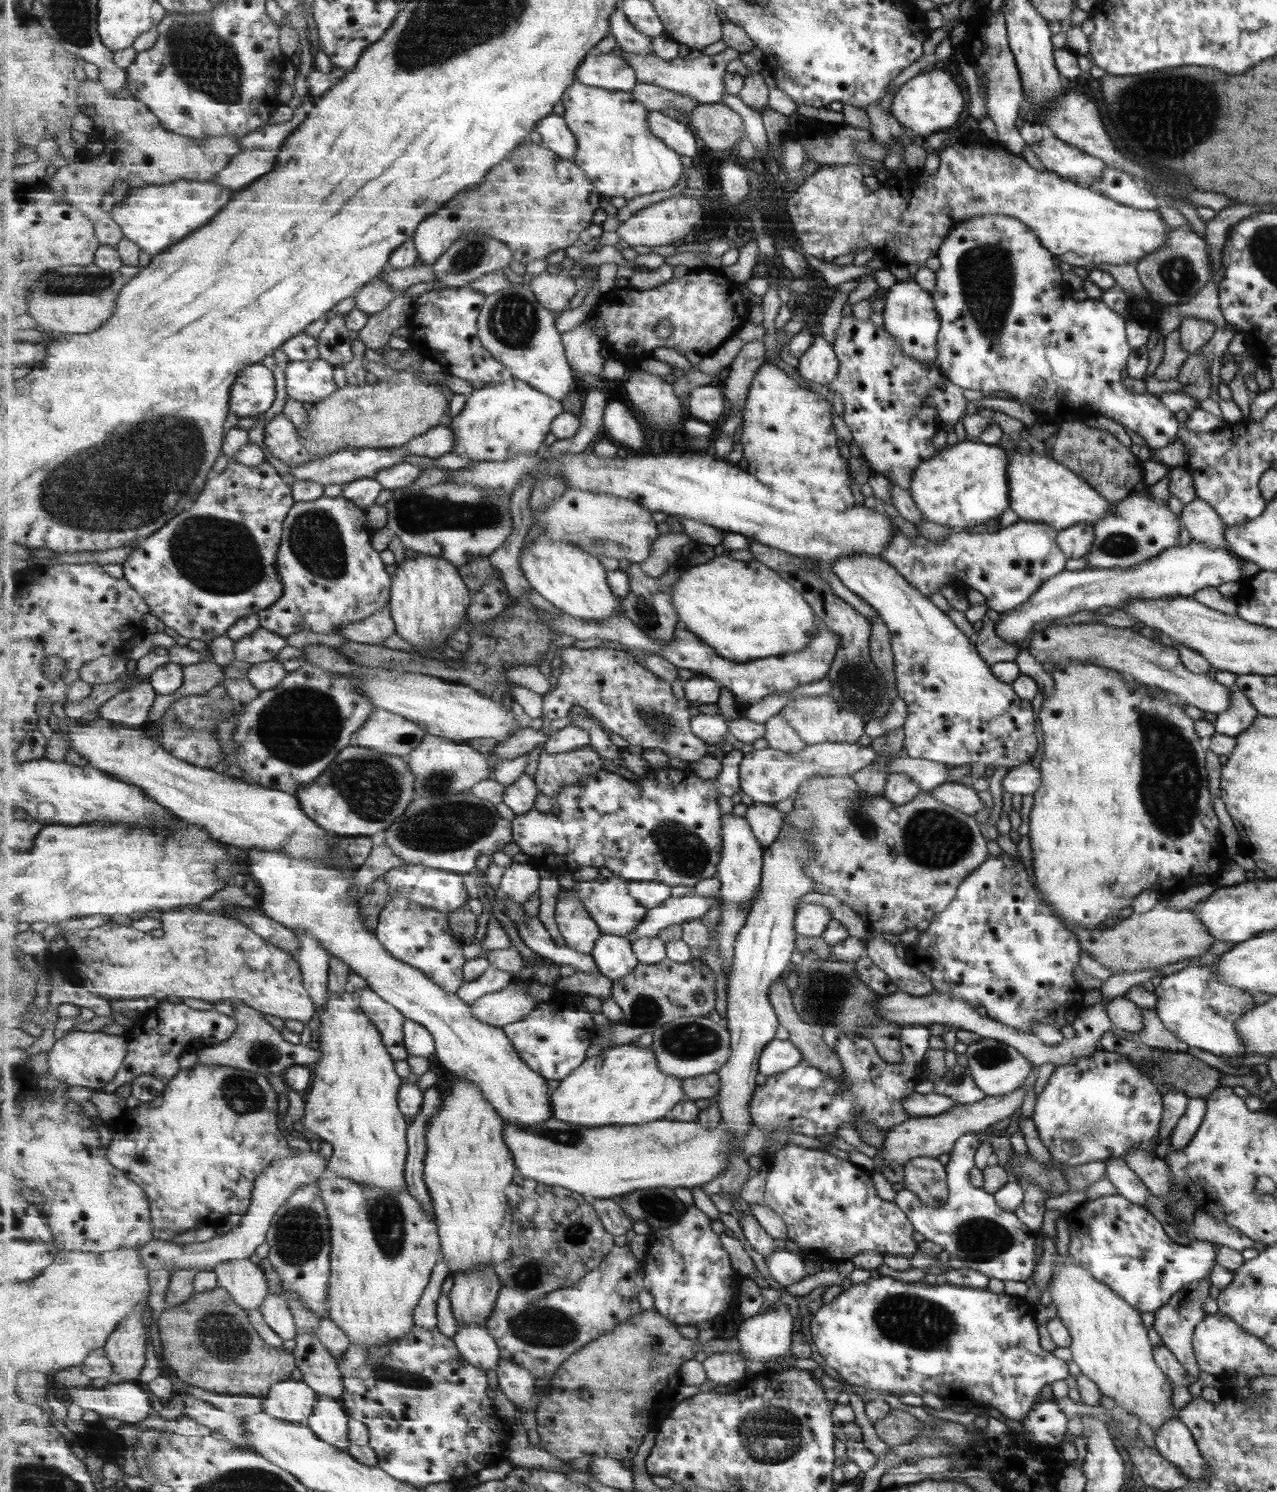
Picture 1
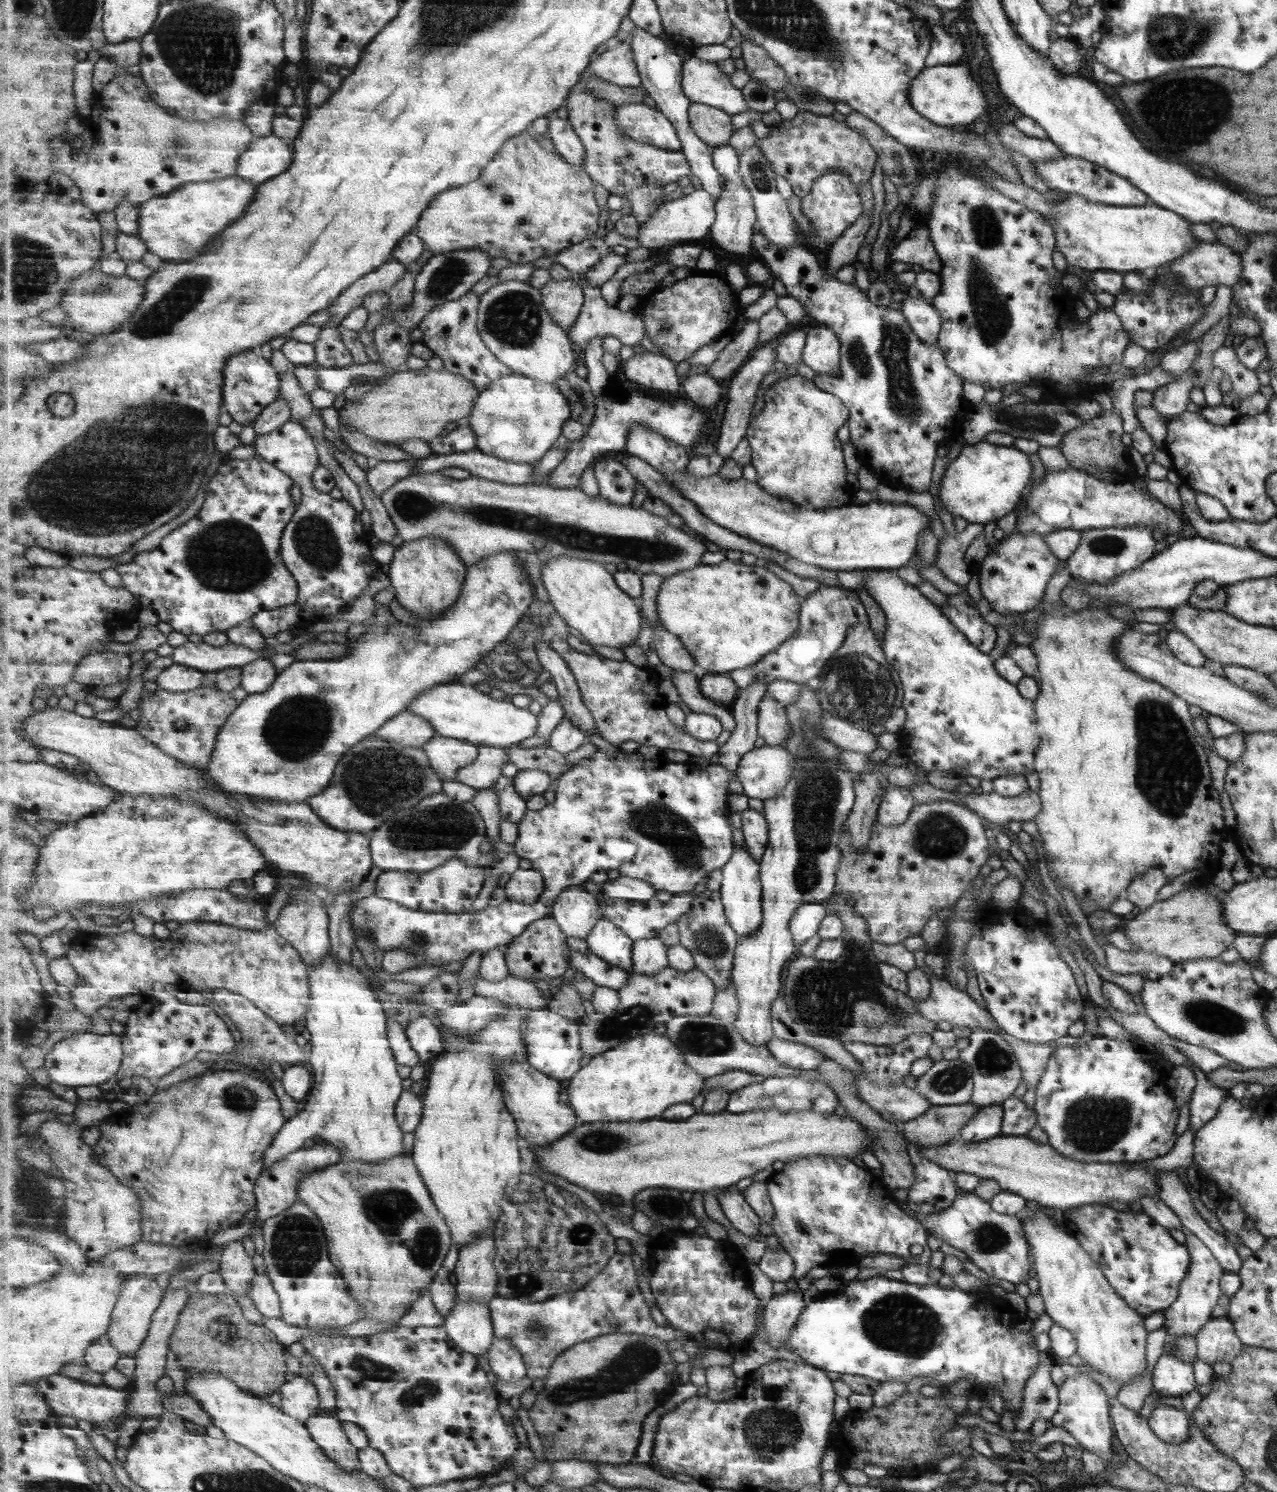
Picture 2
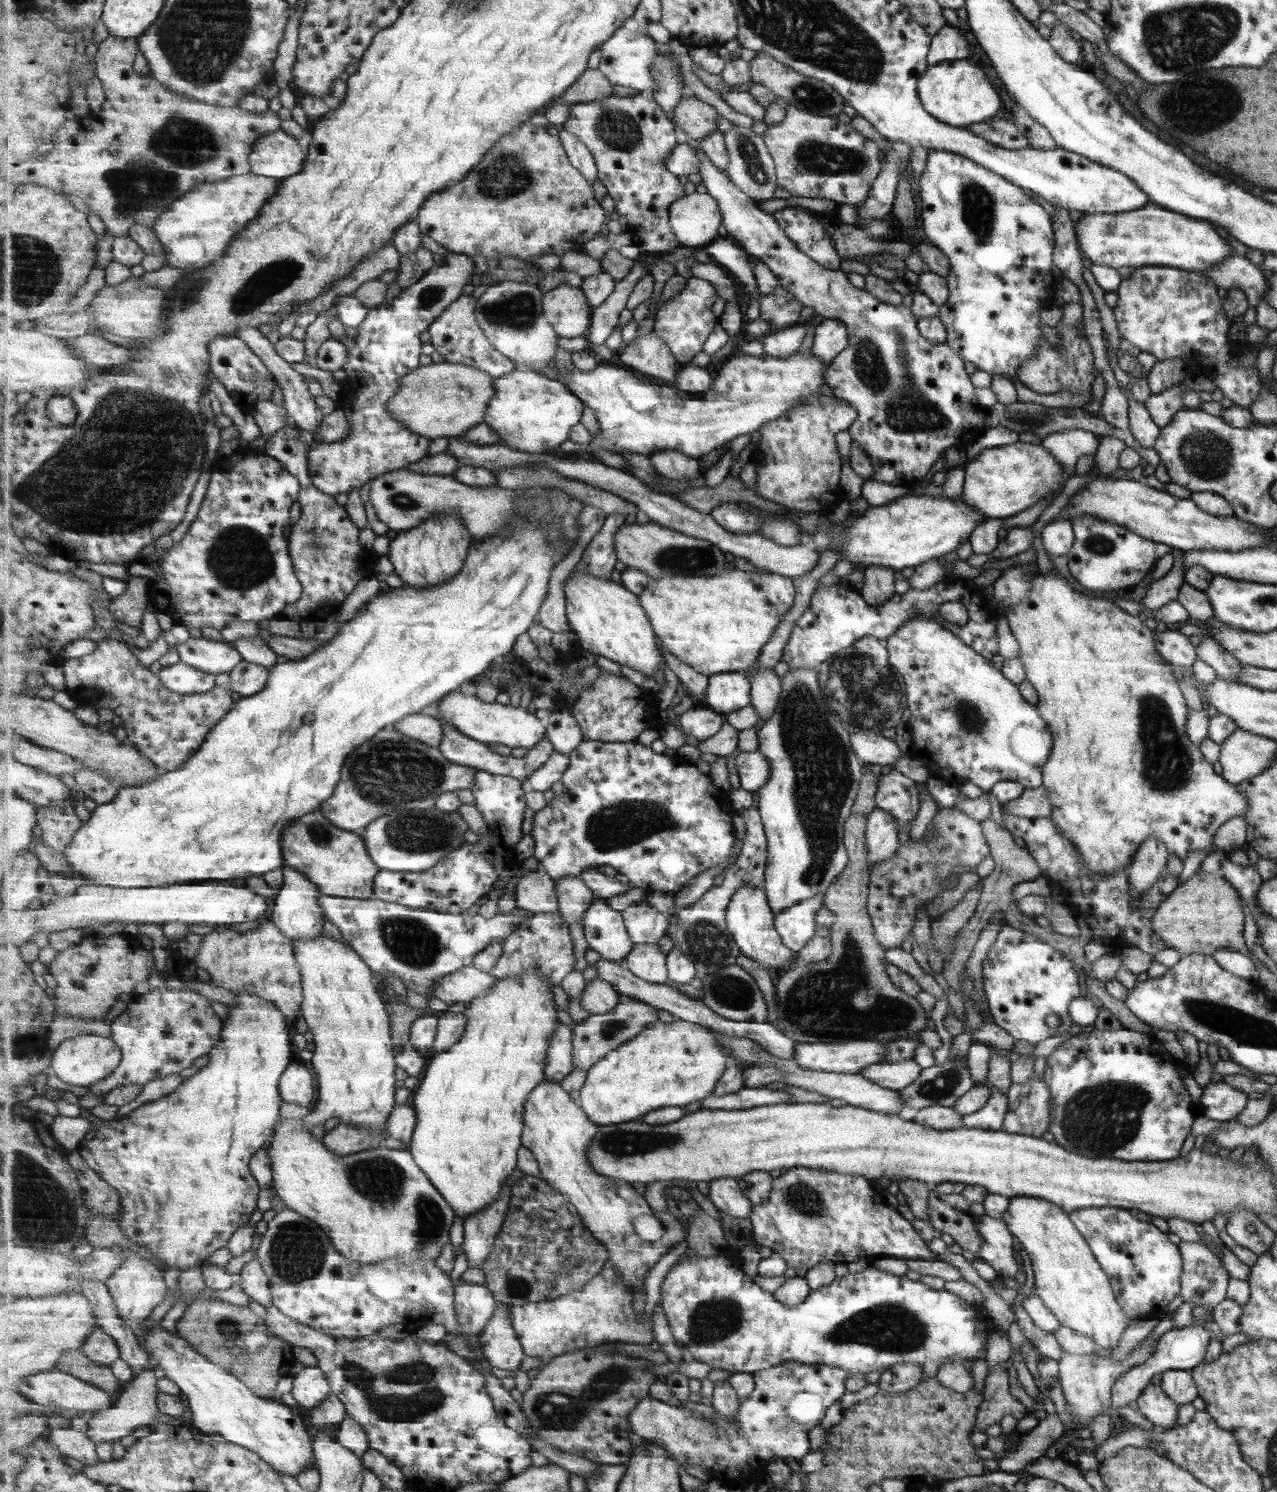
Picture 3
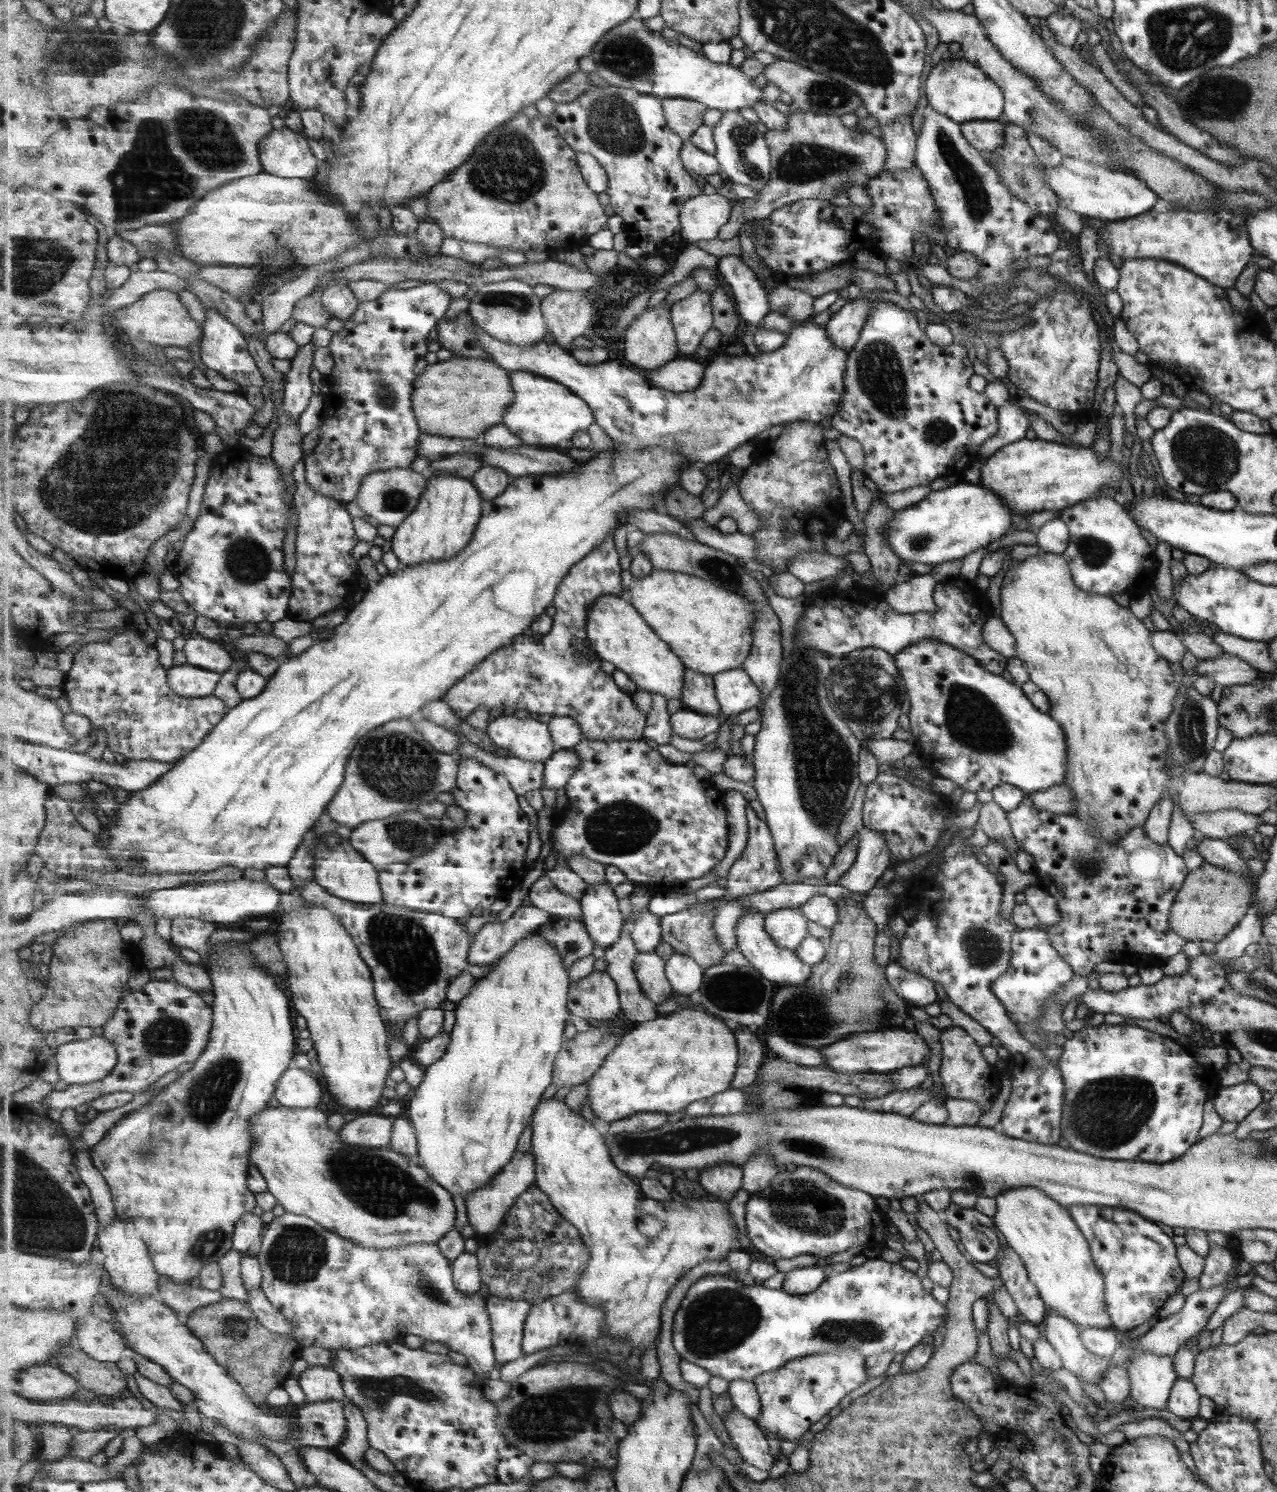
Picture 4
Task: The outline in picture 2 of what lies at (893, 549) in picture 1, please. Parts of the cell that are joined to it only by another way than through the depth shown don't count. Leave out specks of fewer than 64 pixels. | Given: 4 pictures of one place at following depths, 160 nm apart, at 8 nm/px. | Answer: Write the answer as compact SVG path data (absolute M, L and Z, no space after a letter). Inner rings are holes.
M1012 532L996 542L983 561L971 573L977 574L980 594L987 600L990 610L999 614L1024 613L1037 608L1043 598L1045 584L1057 572L1057 559L1042 535L1034 532Z

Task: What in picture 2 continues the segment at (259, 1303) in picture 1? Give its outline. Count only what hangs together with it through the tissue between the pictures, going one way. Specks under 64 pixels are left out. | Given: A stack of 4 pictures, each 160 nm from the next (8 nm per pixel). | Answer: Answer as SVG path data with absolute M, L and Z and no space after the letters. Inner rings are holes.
M241 1240L229 1242L221 1256L220 1274L223 1275L229 1292L250 1296L251 1283L257 1277L253 1258L245 1252Z

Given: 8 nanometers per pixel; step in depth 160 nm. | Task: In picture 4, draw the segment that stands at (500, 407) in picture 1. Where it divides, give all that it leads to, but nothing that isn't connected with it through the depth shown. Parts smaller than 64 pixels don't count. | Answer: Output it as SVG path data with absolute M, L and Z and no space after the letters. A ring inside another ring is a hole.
M510 371L515 398L505 414L509 431L522 438L525 446L539 447L563 445L579 431L588 431L597 423L591 407L574 391L554 379L531 372Z

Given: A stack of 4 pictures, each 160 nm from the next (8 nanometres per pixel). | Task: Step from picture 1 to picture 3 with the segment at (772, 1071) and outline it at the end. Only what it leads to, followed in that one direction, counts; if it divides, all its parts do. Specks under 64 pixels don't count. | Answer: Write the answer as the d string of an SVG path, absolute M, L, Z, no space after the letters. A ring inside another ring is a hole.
M850 1041L841 1044L799 1042L794 1059L807 1070L858 1074L862 1066L882 1060L885 1044L873 1041Z

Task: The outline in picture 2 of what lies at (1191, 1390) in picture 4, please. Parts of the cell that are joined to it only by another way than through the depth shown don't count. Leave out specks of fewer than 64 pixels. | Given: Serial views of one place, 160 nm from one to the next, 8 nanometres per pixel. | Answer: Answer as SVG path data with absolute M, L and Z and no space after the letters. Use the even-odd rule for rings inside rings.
M1161 1353L1152 1368L1152 1391L1161 1396L1180 1397L1196 1388L1192 1363L1186 1363L1173 1355Z

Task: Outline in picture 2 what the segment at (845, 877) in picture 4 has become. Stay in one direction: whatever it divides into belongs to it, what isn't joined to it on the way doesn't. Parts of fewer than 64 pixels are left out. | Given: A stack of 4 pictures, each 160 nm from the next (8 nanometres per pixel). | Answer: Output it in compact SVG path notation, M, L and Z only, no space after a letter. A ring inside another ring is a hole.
M890 786L881 798L874 823L881 826L899 826L905 822L913 808L913 798L909 790Z

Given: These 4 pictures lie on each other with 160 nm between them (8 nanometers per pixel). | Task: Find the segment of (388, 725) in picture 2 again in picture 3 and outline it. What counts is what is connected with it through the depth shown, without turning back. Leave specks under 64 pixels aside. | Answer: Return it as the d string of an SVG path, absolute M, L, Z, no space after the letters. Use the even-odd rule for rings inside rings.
M427 711L406 716L392 727L415 740L438 748L444 737L442 723L432 712Z

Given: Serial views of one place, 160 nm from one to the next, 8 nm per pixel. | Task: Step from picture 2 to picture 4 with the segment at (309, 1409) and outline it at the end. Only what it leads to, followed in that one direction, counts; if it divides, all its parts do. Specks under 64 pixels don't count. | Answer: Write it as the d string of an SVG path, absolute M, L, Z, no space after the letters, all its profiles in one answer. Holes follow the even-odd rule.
M309 1366L298 1376L298 1382L305 1394L306 1404L327 1401L344 1402L343 1379L331 1366Z

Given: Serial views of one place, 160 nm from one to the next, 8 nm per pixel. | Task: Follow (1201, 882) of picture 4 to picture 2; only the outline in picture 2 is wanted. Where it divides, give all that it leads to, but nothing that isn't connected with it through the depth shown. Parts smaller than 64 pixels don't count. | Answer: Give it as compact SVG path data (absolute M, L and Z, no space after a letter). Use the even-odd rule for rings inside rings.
M1191 883L1178 894L1165 901L1156 901L1132 919L1125 920L1121 931L1134 948L1168 958L1173 964L1199 958L1215 959L1237 935L1226 925L1222 913L1223 904L1219 898L1210 896L1203 886L1194 889Z

